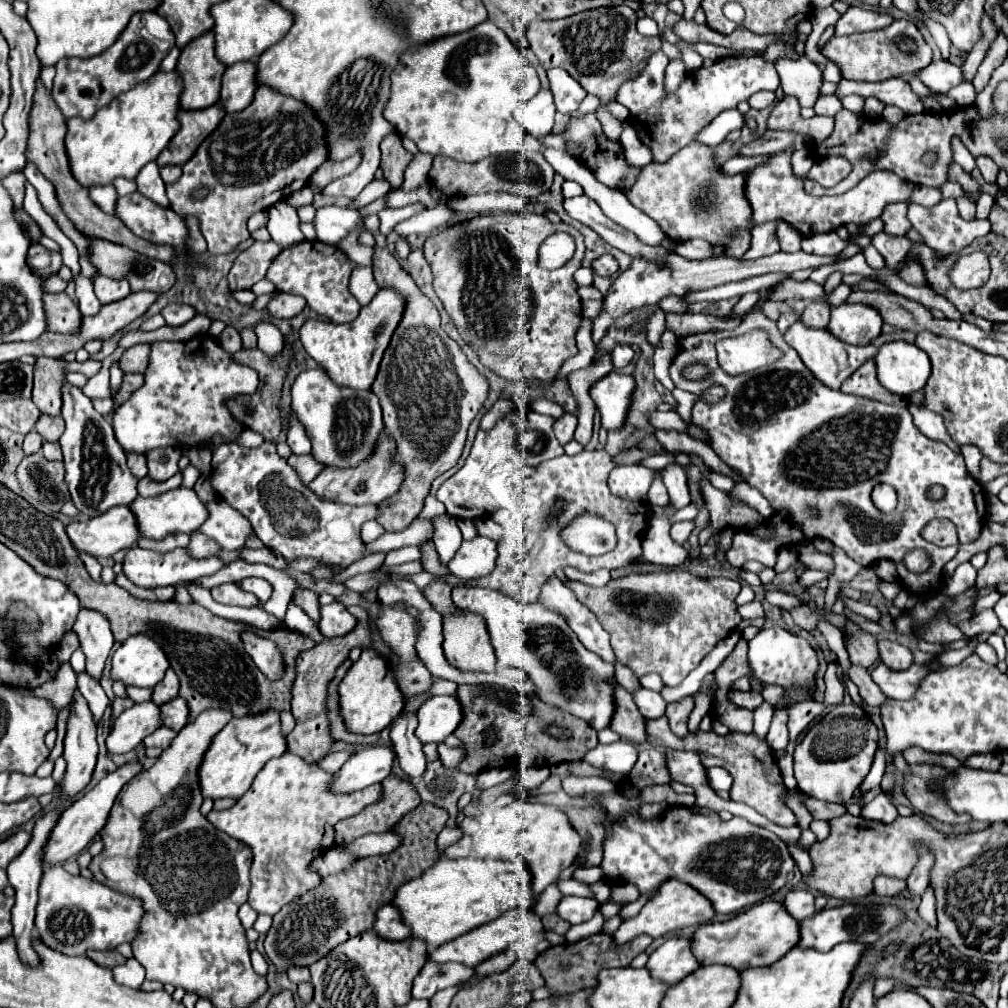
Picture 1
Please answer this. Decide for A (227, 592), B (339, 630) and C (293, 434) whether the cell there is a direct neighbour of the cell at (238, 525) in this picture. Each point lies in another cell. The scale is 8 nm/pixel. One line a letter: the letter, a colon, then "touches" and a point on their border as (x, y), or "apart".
A: apart
B: apart
C: apart

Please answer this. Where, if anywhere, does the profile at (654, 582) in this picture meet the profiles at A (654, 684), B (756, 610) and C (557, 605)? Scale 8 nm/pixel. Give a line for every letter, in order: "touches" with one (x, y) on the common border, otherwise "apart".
A: touches (656, 674)
B: touches (738, 613)
C: touches (596, 618)

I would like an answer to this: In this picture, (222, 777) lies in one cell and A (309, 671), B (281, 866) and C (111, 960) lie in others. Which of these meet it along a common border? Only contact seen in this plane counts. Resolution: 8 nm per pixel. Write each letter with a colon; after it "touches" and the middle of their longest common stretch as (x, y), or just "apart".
A: touches (287, 743)
B: touches (259, 772)
C: apart

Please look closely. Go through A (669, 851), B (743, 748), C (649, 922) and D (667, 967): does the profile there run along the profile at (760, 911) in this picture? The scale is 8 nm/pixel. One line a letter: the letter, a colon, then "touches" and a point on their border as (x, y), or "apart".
A: touches (751, 906)
B: apart
C: touches (702, 923)
D: touches (692, 951)

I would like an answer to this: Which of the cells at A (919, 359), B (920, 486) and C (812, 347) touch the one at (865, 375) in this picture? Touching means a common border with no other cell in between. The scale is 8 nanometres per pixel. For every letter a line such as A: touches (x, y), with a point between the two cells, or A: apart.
A: touches (885, 386)
B: touches (872, 399)
C: touches (855, 370)

